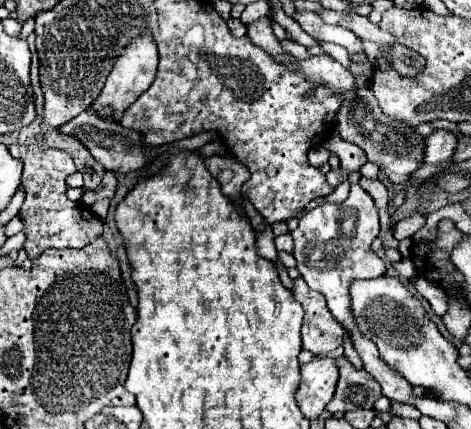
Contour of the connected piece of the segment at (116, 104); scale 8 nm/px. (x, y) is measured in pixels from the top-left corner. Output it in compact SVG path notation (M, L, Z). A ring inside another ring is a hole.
M146 33L142 37L138 37L136 41L132 41L124 55L118 57L112 73L106 79L106 85L102 89L102 93L98 95L98 99L90 105L94 113L100 113L100 117L112 117L114 121L120 121L124 111L152 85L154 77L156 77L156 67L158 67L158 49L154 39ZM104 105L112 105L112 113L104 113Z

